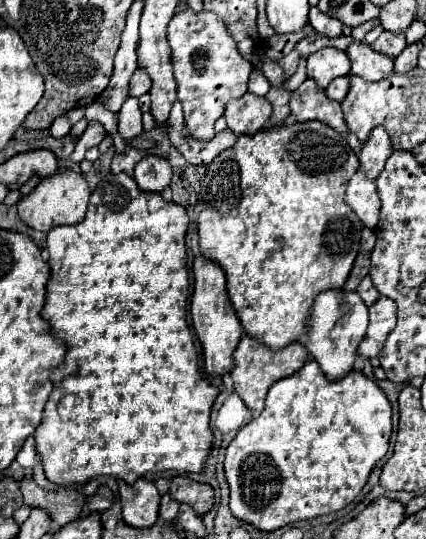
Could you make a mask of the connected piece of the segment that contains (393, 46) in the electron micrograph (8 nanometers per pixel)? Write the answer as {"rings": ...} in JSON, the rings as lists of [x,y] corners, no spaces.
{"rings":[[[382,33],[370,47],[378,53],[388,55],[388,57],[398,57],[402,53],[402,49],[406,47],[406,39],[404,39],[404,33],[400,33],[400,35]]]}

